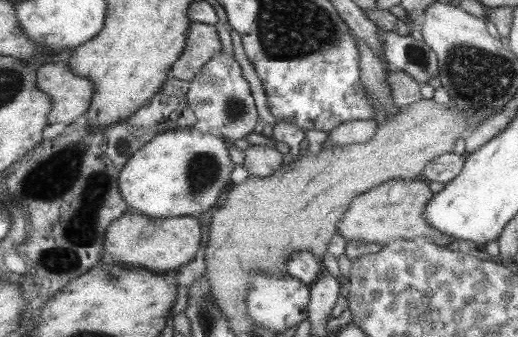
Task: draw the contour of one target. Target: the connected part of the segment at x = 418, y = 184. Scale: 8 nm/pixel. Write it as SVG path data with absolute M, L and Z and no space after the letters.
M421 179L389 180L369 189L368 192L355 196L345 211L341 221L337 223L337 234L345 241L361 241L385 245L396 238L429 237L435 245L455 244L453 236L441 233L425 222L425 205L434 193Z

